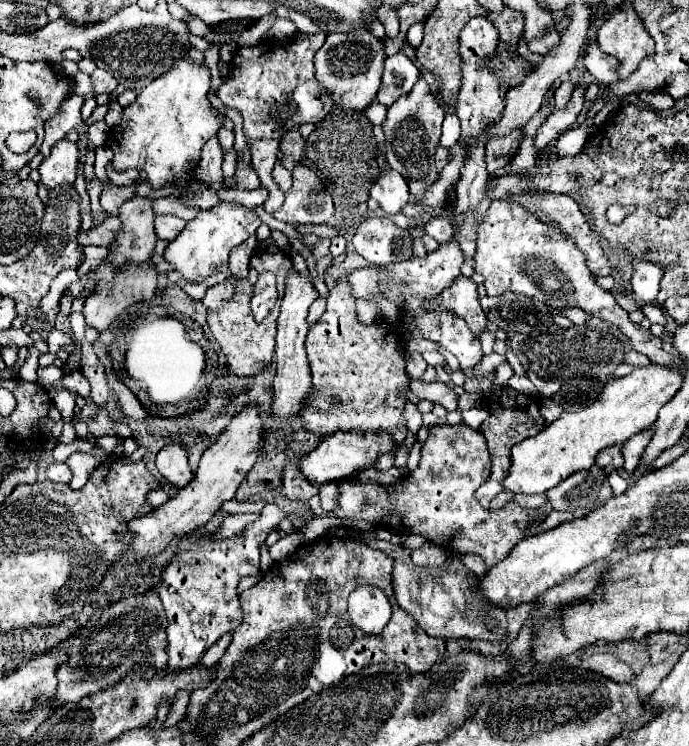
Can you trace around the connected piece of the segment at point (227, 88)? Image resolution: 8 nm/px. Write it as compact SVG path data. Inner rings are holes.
M295 32L291 40L261 40L251 48L239 48L229 64L229 78L219 86L217 96L225 106L237 108L245 120L247 140L275 138L281 140L293 124L317 124L333 108L333 98L325 86L315 80L313 58L323 46L327 32ZM325 94L325 104L321 96Z

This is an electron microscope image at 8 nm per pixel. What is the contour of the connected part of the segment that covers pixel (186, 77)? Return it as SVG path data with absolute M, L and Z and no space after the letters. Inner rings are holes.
M187 58L177 60L169 72L137 94L137 100L123 110L121 122L111 128L107 138L107 146L115 152L111 166L119 172L127 168L143 170L155 190L167 180L185 176L191 164L199 160L203 144L223 126L223 116L209 104L209 92L209 68Z

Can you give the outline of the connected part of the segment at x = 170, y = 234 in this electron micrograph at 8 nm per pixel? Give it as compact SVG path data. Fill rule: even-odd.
M155 216L155 234L157 238L163 238L167 242L175 240L179 236L179 232L185 228L185 220L177 218L177 216Z

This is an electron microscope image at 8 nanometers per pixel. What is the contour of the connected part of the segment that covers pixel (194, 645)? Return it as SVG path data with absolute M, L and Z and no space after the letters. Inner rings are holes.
M266 504L259 519L247 524L237 536L213 540L213 534L189 534L179 540L175 556L163 568L159 588L169 620L169 660L165 670L187 670L195 666L209 646L241 624L243 614L237 598L237 584L243 576L259 574L261 544L265 544L269 533L285 516L277 505Z

